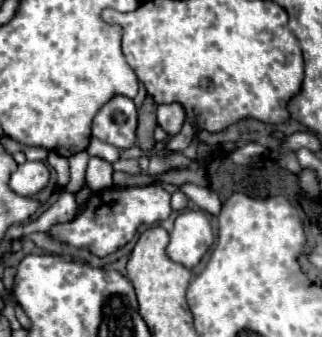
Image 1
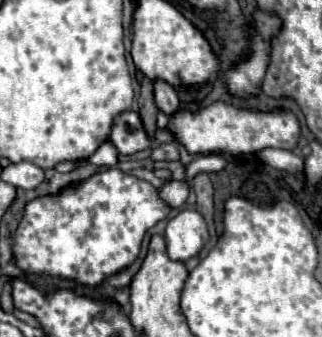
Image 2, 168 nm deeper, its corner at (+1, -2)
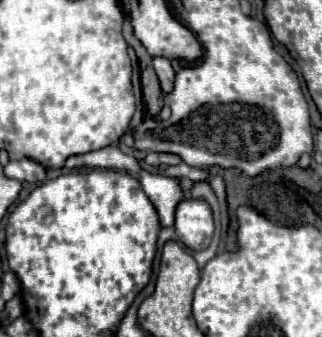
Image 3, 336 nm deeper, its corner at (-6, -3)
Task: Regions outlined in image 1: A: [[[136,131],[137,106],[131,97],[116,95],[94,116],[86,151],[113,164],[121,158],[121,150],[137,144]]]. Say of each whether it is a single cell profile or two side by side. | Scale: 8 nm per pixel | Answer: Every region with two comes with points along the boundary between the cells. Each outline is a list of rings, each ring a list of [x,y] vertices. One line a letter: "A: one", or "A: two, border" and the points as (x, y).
A: two, border (91, 136), (93, 135), (110, 142), (120, 150)

